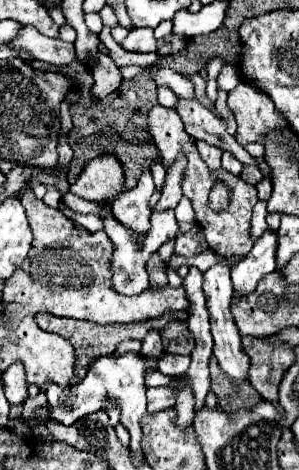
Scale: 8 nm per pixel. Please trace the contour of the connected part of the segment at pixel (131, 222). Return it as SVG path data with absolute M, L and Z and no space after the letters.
M146 171L142 173L142 179L138 181L136 189L120 191L110 201L110 209L118 221L122 221L126 227L132 227L136 233L148 231L148 219L150 219L150 207L148 201L154 193L154 181L152 175Z

